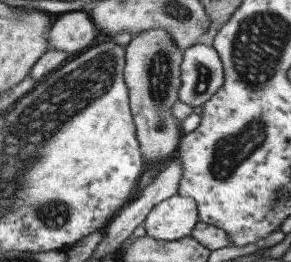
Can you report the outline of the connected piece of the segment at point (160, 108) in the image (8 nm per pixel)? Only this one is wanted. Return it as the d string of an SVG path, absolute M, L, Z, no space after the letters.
M147 29L133 35L124 53L123 78L128 93L128 106L136 129L139 153L143 165L165 163L174 156L181 139L180 121L171 115L171 106L177 101L177 88L180 87L179 64L181 49L169 38L165 29Z

